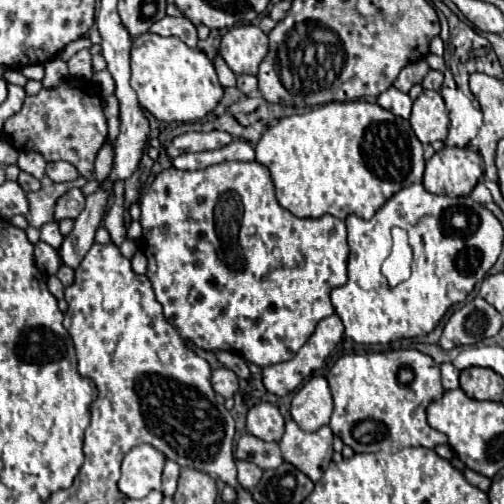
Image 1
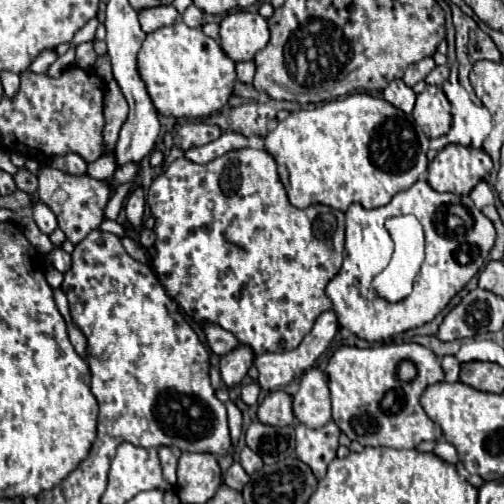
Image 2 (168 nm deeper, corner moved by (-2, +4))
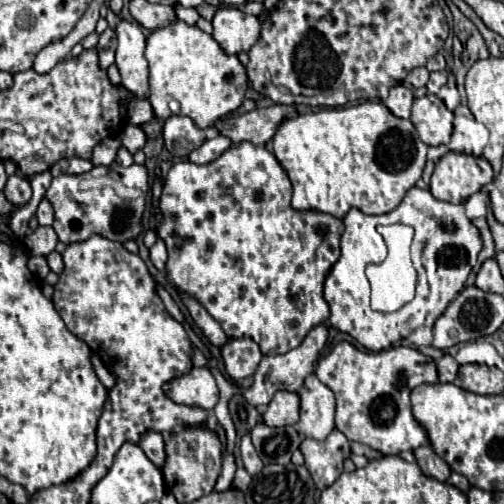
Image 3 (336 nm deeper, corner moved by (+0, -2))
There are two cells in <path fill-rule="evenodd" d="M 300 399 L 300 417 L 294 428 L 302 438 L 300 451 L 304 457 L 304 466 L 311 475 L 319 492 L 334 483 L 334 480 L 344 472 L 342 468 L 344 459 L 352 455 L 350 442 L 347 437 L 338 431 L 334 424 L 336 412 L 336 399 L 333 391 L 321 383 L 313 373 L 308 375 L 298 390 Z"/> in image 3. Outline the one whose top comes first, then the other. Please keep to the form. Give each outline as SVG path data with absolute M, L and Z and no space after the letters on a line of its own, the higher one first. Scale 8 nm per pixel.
M312 373L302 383L298 394L300 417L294 428L300 438L325 439L336 428L336 399L333 391Z
M337 428L322 440L302 438L300 451L304 457L304 466L319 492L323 492L344 472L344 459L352 455L349 448L350 442Z

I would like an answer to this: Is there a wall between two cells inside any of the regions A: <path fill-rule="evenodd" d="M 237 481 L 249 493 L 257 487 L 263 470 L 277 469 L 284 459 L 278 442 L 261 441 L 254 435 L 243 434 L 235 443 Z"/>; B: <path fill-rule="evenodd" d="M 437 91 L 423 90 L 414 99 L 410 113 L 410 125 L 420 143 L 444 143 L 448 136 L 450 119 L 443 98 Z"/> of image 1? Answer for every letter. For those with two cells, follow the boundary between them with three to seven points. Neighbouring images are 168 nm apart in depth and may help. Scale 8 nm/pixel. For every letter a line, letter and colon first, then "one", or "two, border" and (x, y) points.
A: two, border (236, 460), (249, 460), (262, 470)
B: one

